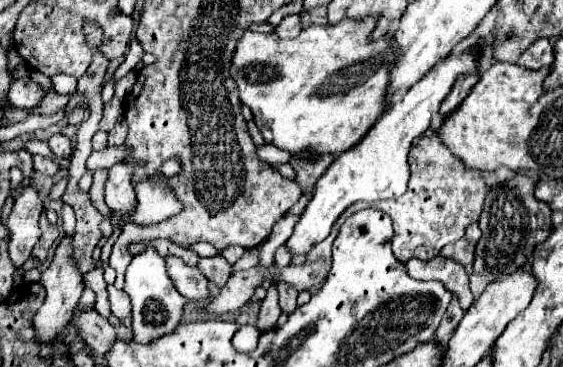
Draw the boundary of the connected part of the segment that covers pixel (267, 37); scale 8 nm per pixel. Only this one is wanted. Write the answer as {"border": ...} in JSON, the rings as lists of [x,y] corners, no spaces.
{"border":[[[367,16],[363,20],[345,18],[335,26],[309,26],[303,28],[301,34],[293,40],[279,38],[275,32],[245,32],[237,44],[231,72],[239,86],[241,102],[251,108],[257,128],[269,144],[281,150],[289,150],[297,156],[305,148],[317,154],[337,156],[361,142],[365,132],[369,132],[369,128],[387,108],[385,94],[389,88],[389,74],[395,64],[395,36],[387,32],[379,40],[371,40],[373,30],[377,28],[377,20],[377,16]]]}

